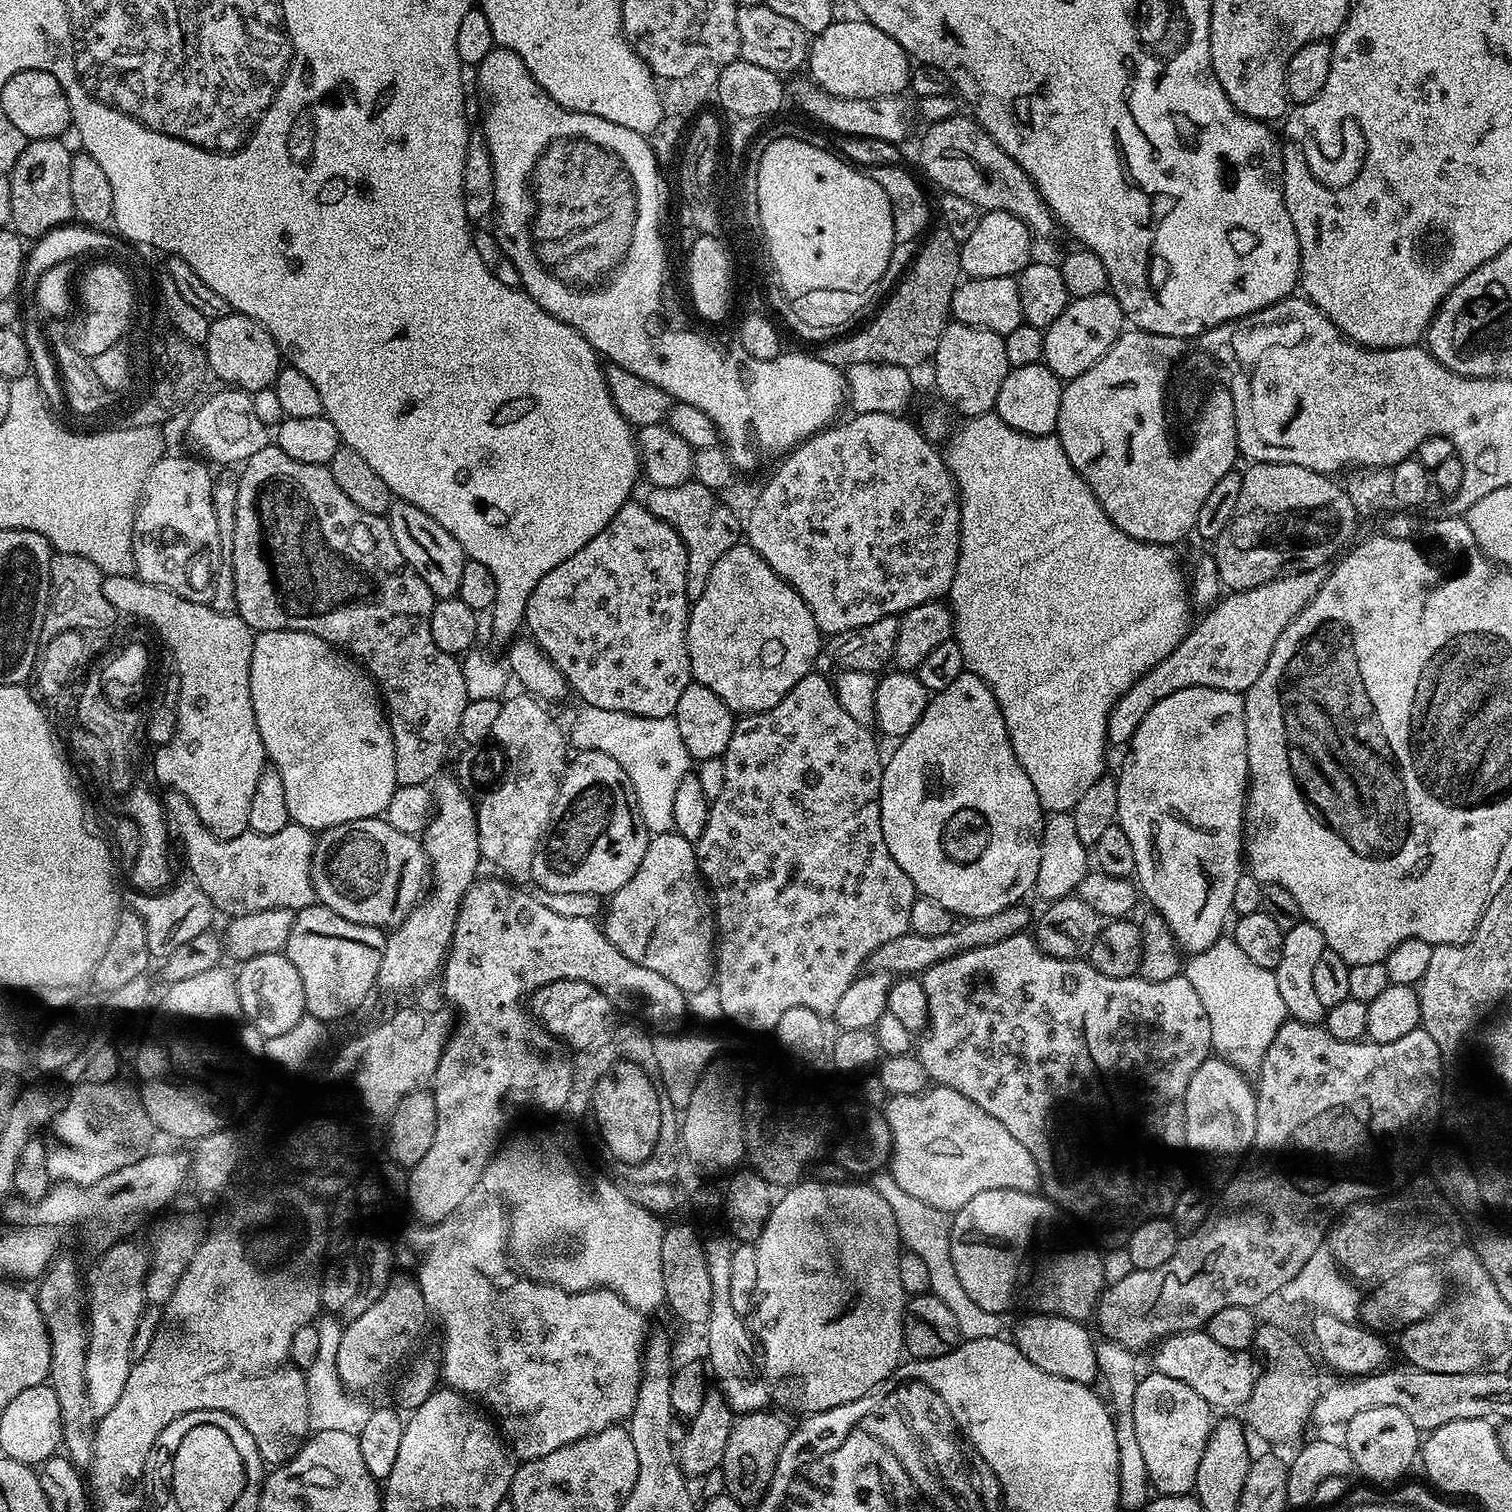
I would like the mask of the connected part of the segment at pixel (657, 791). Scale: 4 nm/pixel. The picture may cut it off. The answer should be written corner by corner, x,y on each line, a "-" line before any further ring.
584,704
581,709
572,720
572,729
568,728
566,732
571,747
610,754
610,758
614,758
614,762
626,770
642,822
648,826
649,833
657,836
673,831
674,793
678,791
678,782
682,782
682,778
690,772
690,757
682,743
678,722
672,716
642,718
618,710
602,710
589,704

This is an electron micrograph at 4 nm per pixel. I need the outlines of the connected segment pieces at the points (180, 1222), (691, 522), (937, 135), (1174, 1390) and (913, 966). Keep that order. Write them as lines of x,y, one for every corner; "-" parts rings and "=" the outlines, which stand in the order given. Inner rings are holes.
172,1216
169,1220
160,1218
155,1221
156,1229
152,1232
152,1244
150,1243
150,1259
148,1262
148,1277
144,1283
145,1307
138,1330
134,1334
132,1343
133,1361
142,1358
146,1350
150,1350
150,1342
154,1342
156,1327
160,1324
161,1309
166,1302
170,1302
170,1294
174,1294
174,1286
178,1286
178,1278
186,1274
186,1266
190,1266
190,1258
198,1250
198,1246
204,1241
206,1232
200,1229
200,1220
196,1216
=
695,482
682,486
649,487
648,497
642,500
645,508
649,508
658,518
665,520
682,538
686,546
686,594
689,601
702,598
702,590
706,590
706,578
710,578
710,570
714,570
714,562
726,554
742,540
742,520
735,516
711,488
=
957,114
945,120
934,120
927,127
920,140
920,164
940,190
958,194
958,198
974,202
974,206
984,212
1014,214
1022,218
1036,238
1048,236
1058,228
1056,217
1040,196
1034,182
971,115
=
1155,1370
1149,1373
1141,1375
1138,1390
1134,1390
1134,1434
1146,1461
1148,1482
1159,1495
1186,1496
1196,1487
1198,1466
1212,1433
1214,1409
1186,1382
1166,1378
1166,1374
=
1019,903
1006,910
998,910
998,914
990,914
986,918
964,920
957,923
946,934
938,934
938,938
925,938
924,935
914,934
910,930
892,939
891,942
878,946
878,950
870,954
866,965
867,971
887,972
900,976
923,974
926,970
930,970
930,966
938,966
938,962
946,962
946,958
954,958
954,954
962,954
978,946
990,946
994,942
1000,942
1002,938
1010,938
1014,934
1025,931
1033,923
1034,916
1031,916
1024,907
1023,903

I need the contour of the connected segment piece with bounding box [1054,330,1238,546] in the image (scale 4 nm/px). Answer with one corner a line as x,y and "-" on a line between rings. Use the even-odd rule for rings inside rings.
1125,330
1114,346
1090,366
1090,370
1063,385
1062,402
1058,406
1054,435
1062,450
1066,450
1070,466
1074,466
1090,486
1110,522
1114,522
1124,534
1130,534
1130,538
1147,544
1179,545
1179,540
1195,529
1198,509
1202,502
1206,502
1210,490
1214,490
1215,484
1237,467
1234,398
1227,387
1212,396
1212,404
1208,404
1208,412
1204,412
1204,424
1200,424
1200,436
1196,436
1196,448
1192,448
1192,452
1173,454
1168,452
1168,444
1164,444
1164,424
1160,424
1160,380
1164,380
1169,362
1176,362
1185,355
1184,344
1179,336

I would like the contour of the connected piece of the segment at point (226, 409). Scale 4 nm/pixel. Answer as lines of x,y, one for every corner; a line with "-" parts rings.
233,388
222,390
218,397
210,395
191,416
184,434
185,449
195,457
216,462
218,466
236,466
269,447
270,430
255,413
249,393

